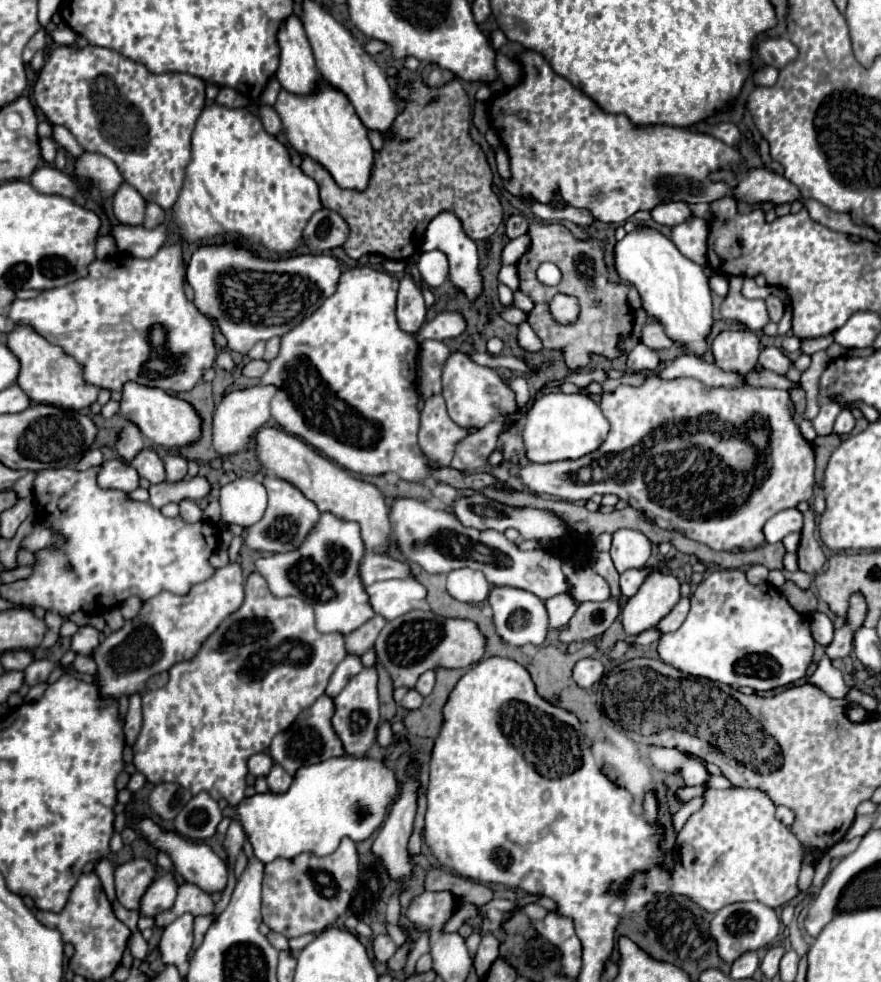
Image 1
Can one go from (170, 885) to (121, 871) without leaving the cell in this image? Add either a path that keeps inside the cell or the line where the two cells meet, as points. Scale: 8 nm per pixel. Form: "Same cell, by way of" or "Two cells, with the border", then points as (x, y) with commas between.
Two cells, with the border (138, 911), (140, 899), (142, 899), (143, 894), (147, 891), (147, 888), (152, 884), (152, 881), (154, 881), (154, 879), (158, 876)

